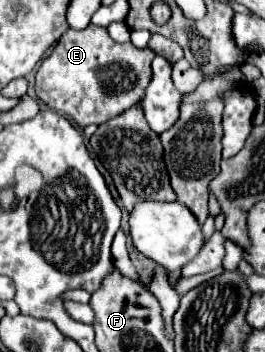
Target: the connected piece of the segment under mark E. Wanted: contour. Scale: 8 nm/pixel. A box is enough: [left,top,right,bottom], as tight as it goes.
[35,24,155,128]

